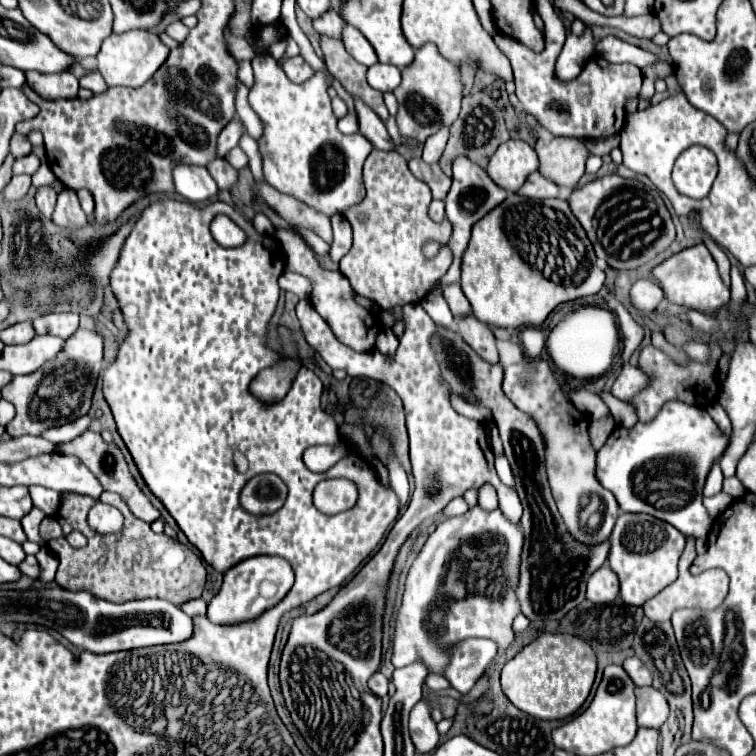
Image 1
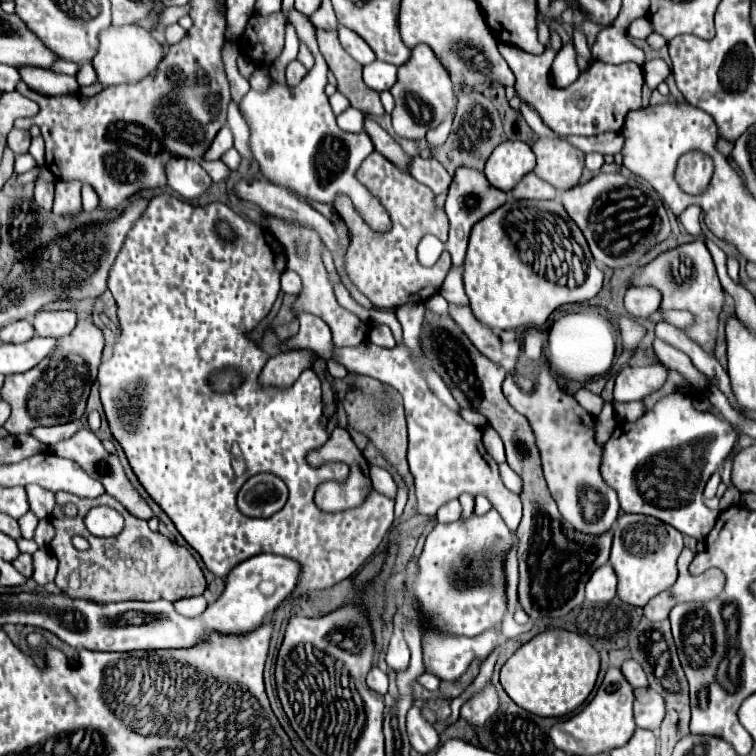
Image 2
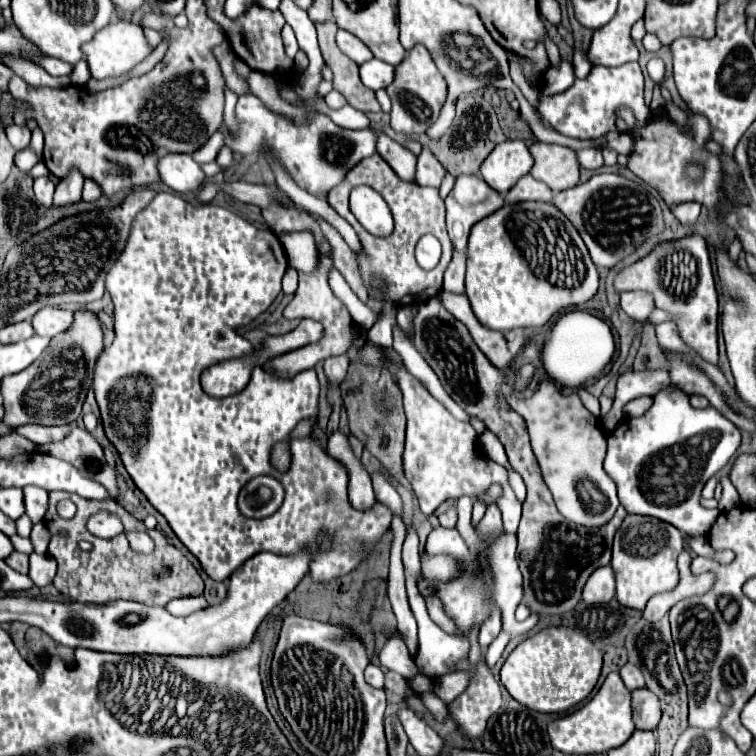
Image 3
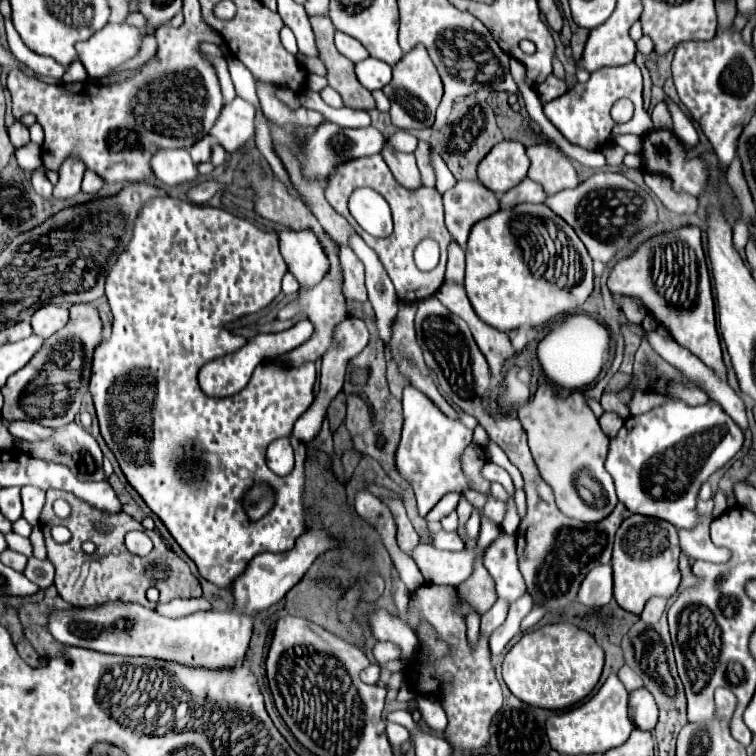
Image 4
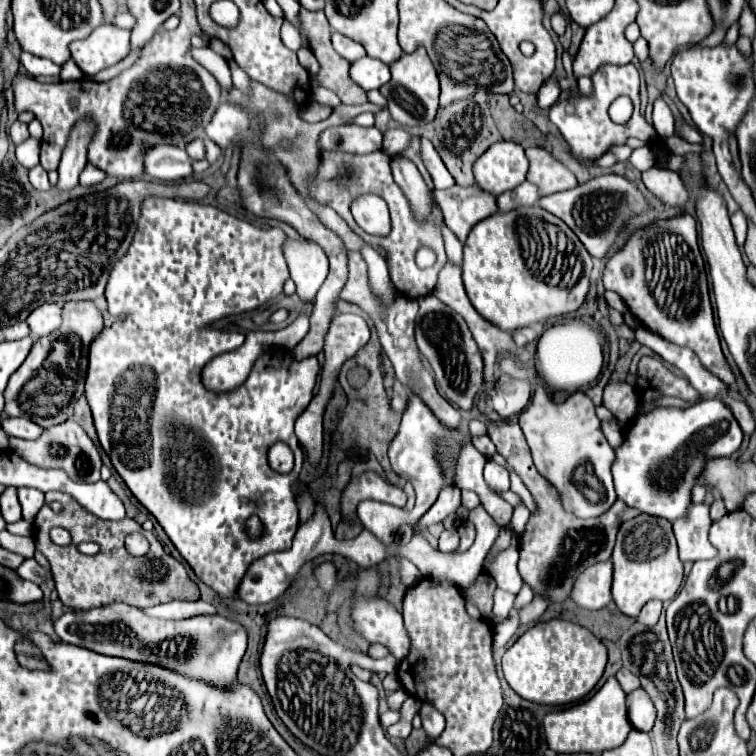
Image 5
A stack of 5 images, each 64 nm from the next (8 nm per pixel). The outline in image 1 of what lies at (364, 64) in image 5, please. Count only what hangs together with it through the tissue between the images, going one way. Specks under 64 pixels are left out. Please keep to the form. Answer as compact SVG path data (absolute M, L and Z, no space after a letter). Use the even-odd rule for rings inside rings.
M372 64L366 72L366 80L374 90L392 92L396 84L400 84L400 68L390 64Z

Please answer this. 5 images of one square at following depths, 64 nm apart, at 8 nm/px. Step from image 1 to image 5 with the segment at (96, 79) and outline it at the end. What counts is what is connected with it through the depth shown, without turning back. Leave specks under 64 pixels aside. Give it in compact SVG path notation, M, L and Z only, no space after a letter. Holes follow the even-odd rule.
M66 60L66 62L62 64L60 78L62 78L62 80L80 80L80 78L84 78L84 74L78 70L78 66L76 66L74 60Z

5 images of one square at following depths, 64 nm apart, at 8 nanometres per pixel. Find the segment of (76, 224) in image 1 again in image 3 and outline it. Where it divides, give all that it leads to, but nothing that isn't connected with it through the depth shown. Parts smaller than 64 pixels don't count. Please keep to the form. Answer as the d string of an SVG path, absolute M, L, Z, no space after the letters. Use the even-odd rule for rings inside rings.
M72 168L72 172L68 172L68 176L64 176L60 180L60 184L56 186L54 192L54 204L62 206L62 204L74 204L78 202L82 196L82 184L84 184L84 176L80 176L80 172L76 172L76 168Z

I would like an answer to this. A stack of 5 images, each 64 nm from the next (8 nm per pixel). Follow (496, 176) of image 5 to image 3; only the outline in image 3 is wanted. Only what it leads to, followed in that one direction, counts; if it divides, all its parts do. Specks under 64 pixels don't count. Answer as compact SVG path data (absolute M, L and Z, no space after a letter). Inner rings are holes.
M506 140L496 146L496 152L488 156L480 168L484 182L500 194L506 194L524 174L530 172L534 164L532 154L526 144L516 140Z

